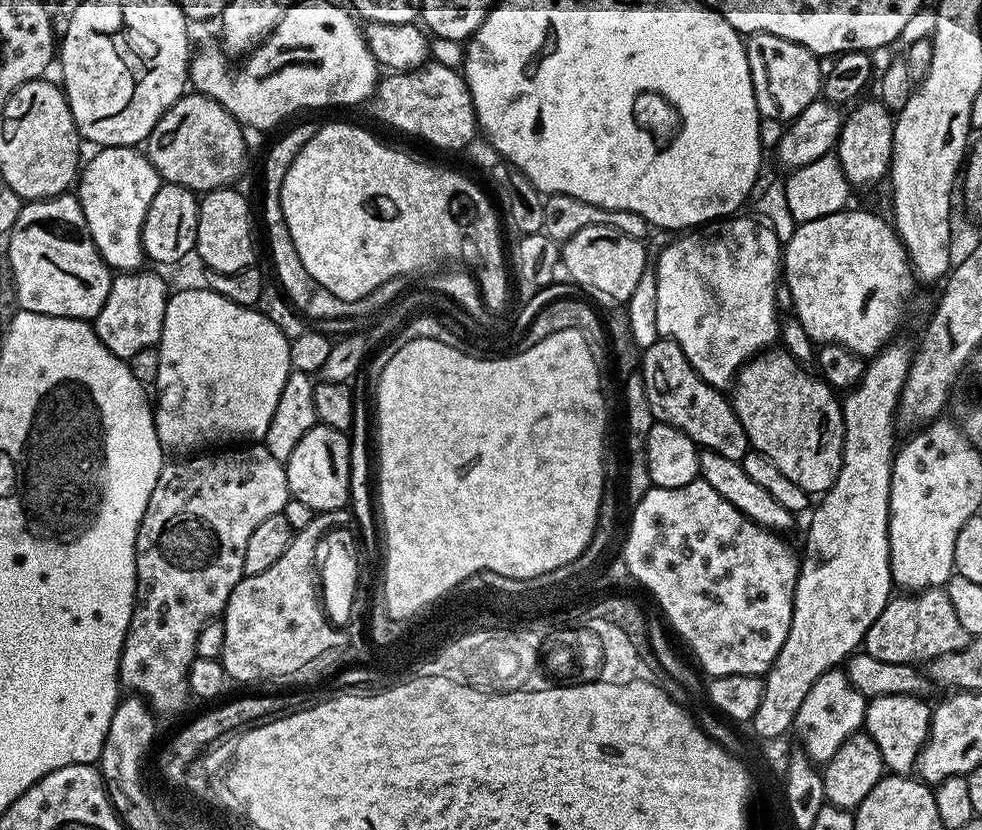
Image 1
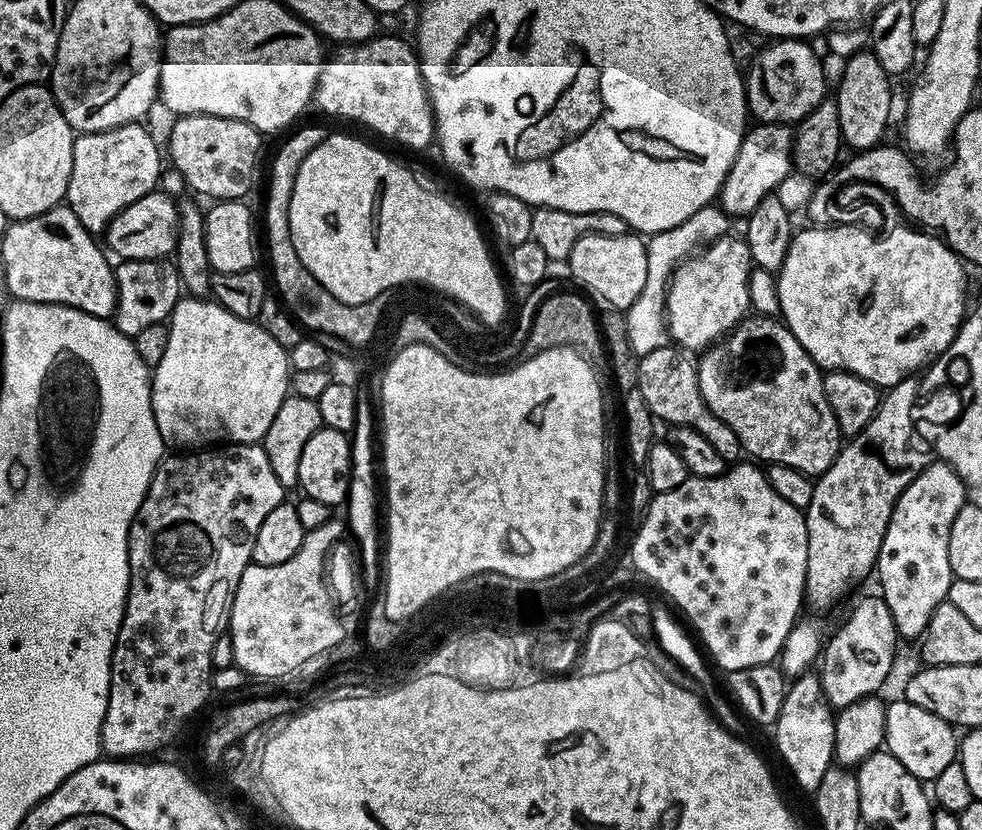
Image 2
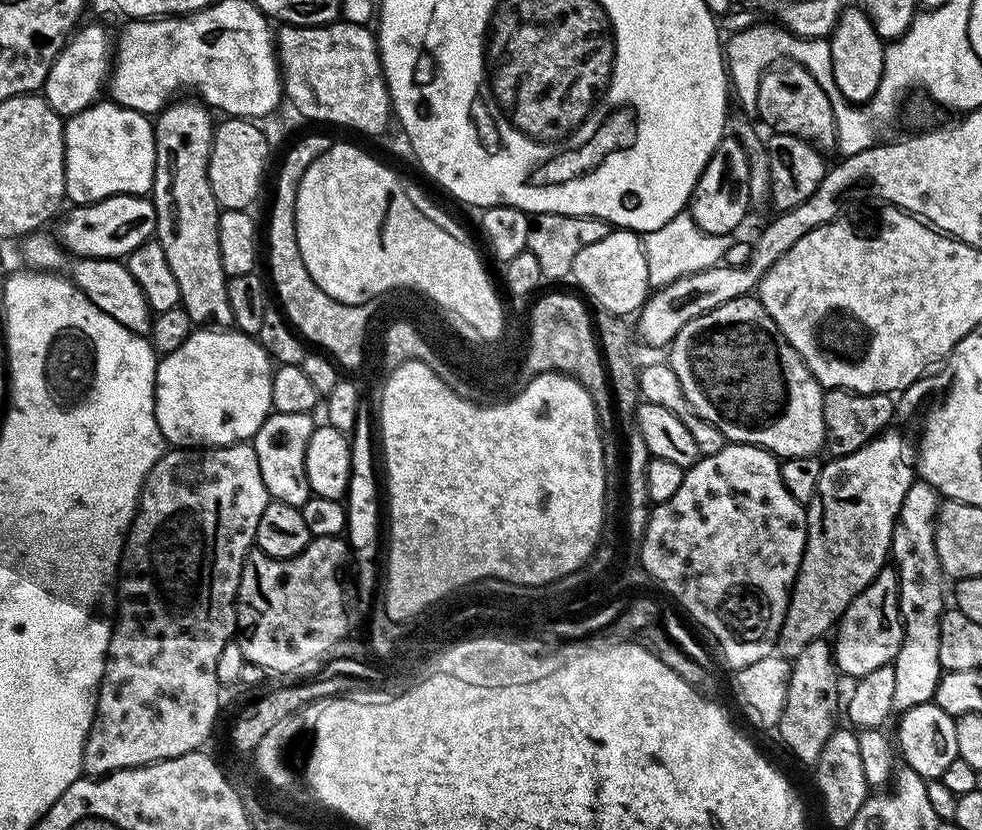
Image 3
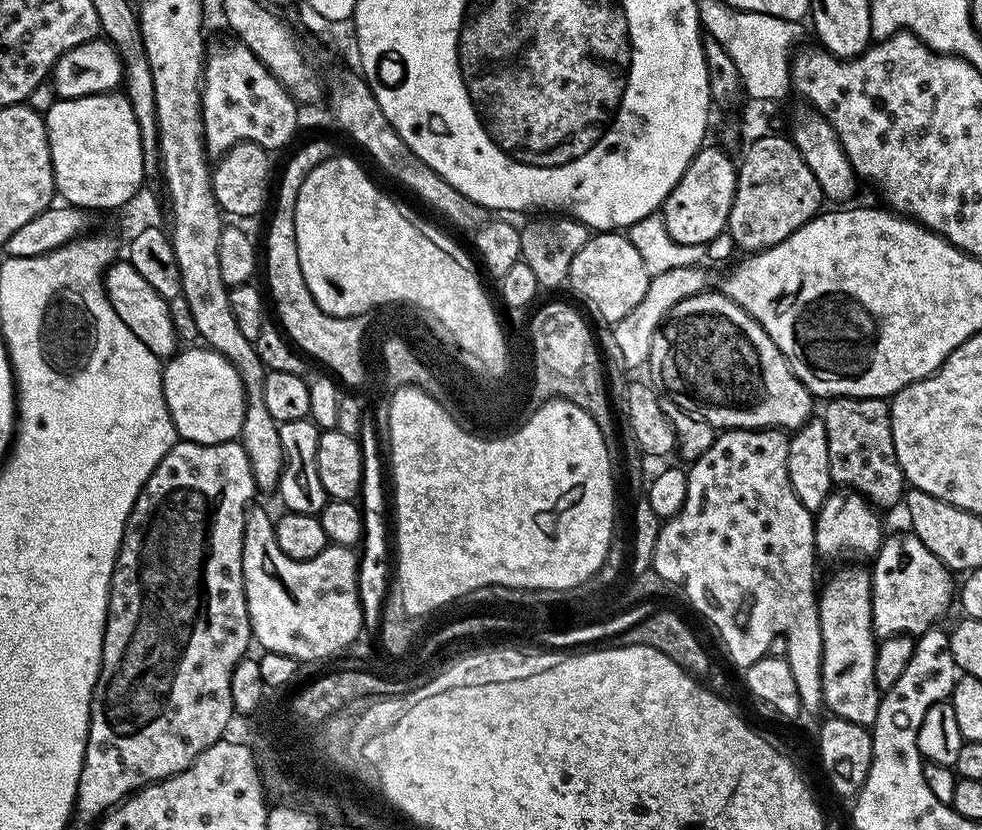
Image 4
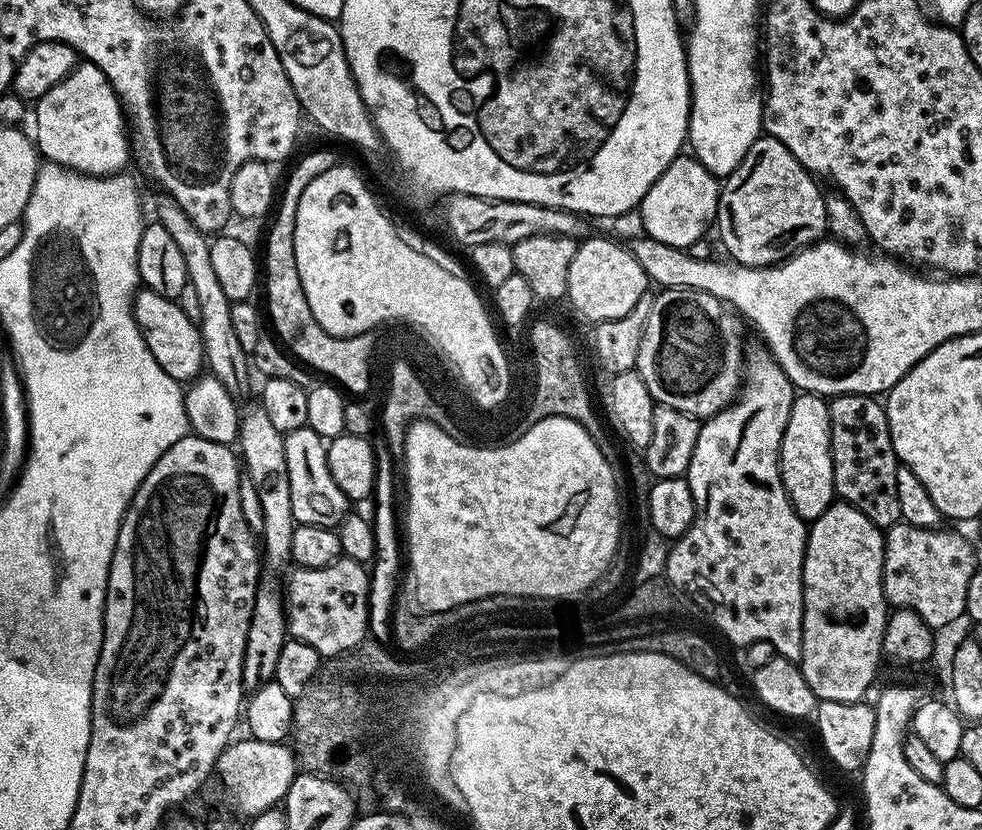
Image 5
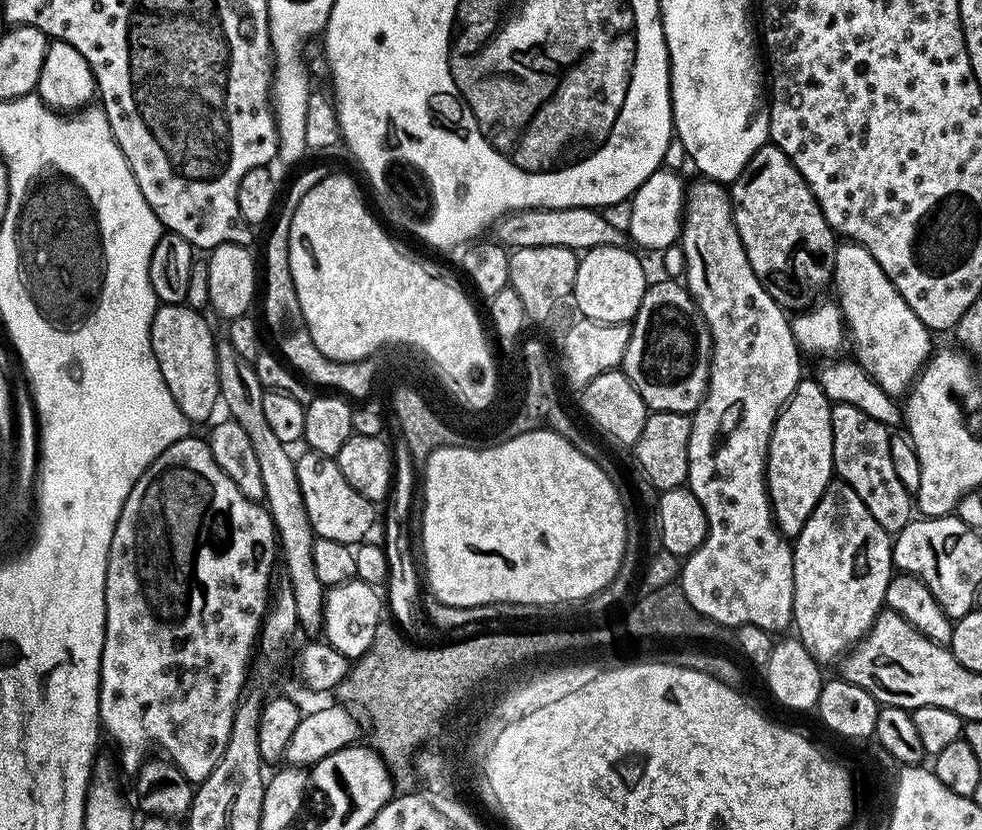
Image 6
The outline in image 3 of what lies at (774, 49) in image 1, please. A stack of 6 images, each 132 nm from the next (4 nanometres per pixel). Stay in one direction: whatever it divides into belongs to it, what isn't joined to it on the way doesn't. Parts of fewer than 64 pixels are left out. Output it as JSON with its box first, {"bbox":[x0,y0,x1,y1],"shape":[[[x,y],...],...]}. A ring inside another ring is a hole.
{"bbox":[757,60,836,154],"shape":[[[781,60],[765,70],[758,86],[757,117],[772,127],[773,133],[784,132],[797,136],[828,154],[836,147],[835,116],[825,91],[821,89],[810,71],[792,60]]]}

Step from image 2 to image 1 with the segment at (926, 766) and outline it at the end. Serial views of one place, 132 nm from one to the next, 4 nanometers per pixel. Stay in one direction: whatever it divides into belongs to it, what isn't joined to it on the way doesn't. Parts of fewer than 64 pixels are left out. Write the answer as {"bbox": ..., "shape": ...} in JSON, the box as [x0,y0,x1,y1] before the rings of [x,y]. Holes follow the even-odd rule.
{"bbox":[864,696,932,774],"shape":[[[873,696],[868,700],[864,728],[878,746],[889,773],[908,774],[917,767],[932,724],[932,708],[928,702],[919,696]]]}

